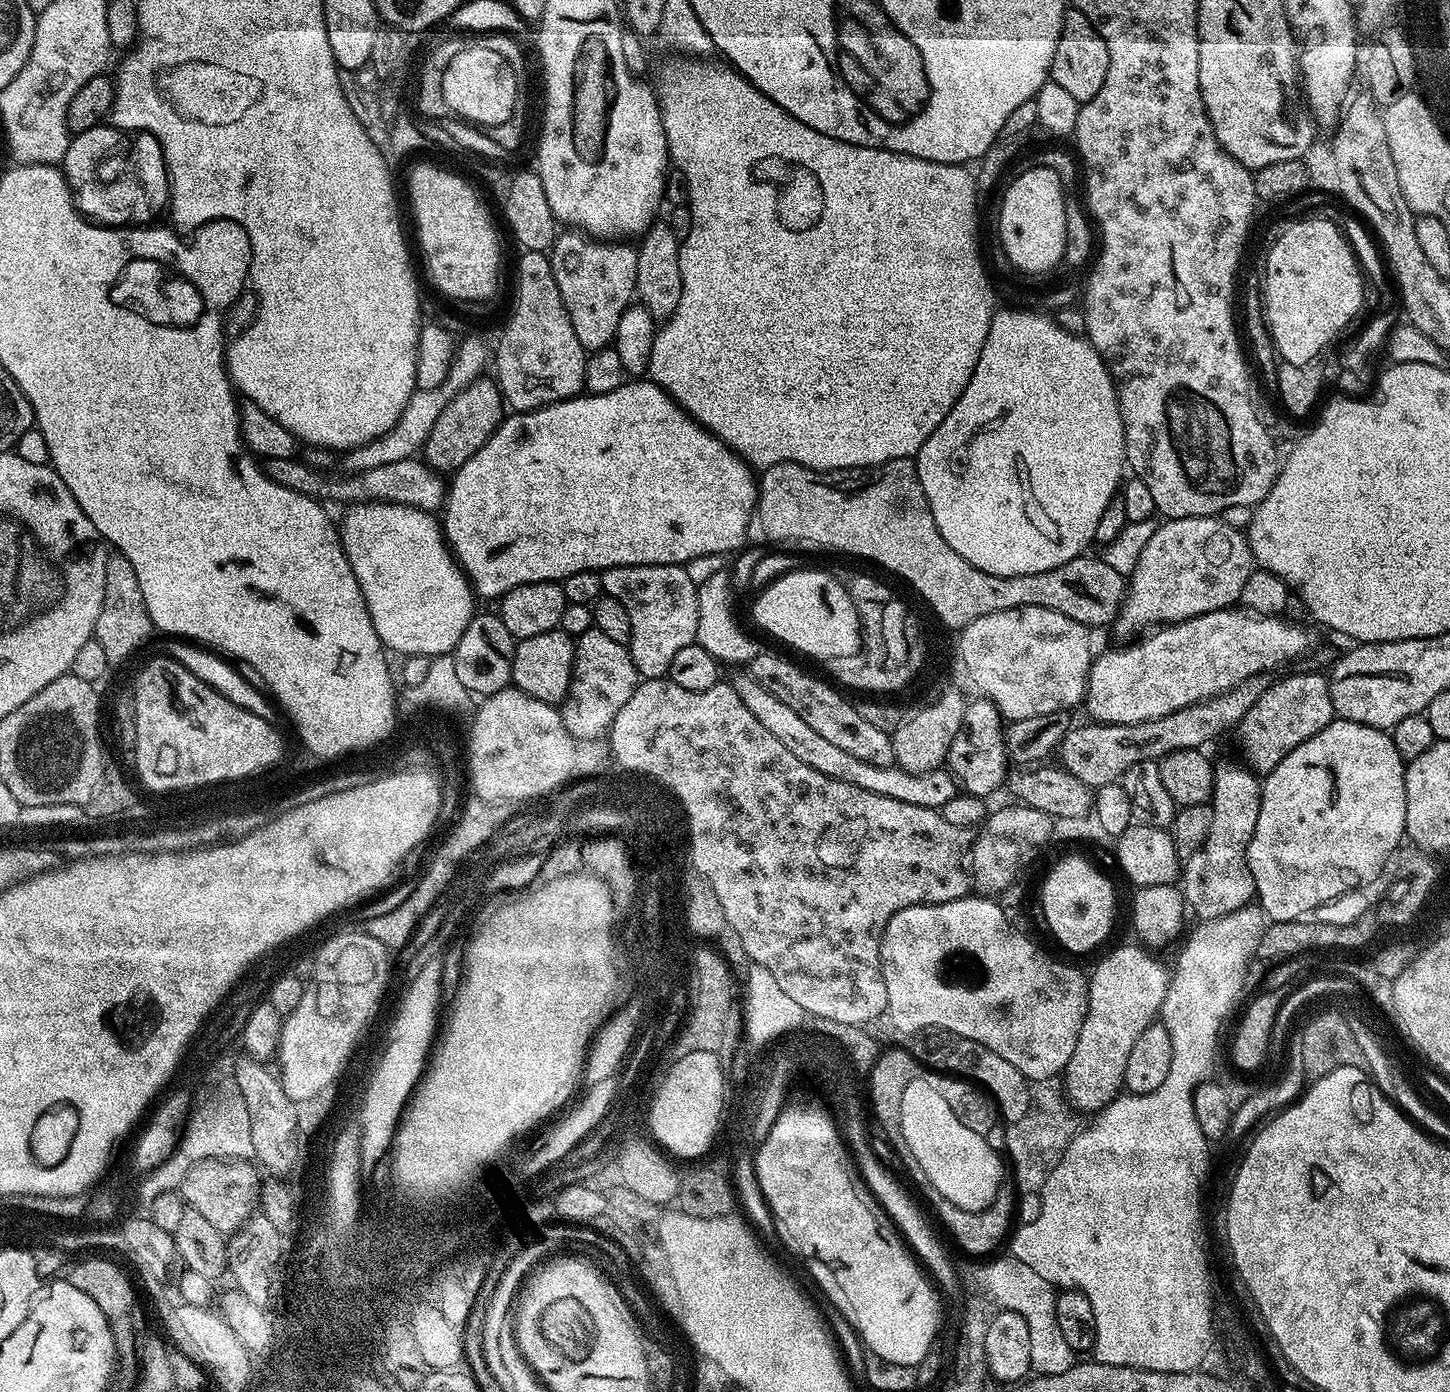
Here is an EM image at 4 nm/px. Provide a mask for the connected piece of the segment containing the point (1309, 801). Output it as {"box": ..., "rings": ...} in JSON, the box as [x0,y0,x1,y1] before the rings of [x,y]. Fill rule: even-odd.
{"box":[1248,718,1406,921],"rings":[[[1339,718],[1333,719],[1332,723],[1326,725],[1314,738],[1302,742],[1274,770],[1263,777],[1260,789],[1260,809],[1258,810],[1258,822],[1254,826],[1252,841],[1248,843],[1248,865],[1250,874],[1254,878],[1256,887],[1255,899],[1259,907],[1264,909],[1264,915],[1269,921],[1298,920],[1299,915],[1306,911],[1313,911],[1315,907],[1322,906],[1328,901],[1335,901],[1344,892],[1359,889],[1373,883],[1375,876],[1387,866],[1393,859],[1394,853],[1401,847],[1406,833],[1406,786],[1404,785],[1404,769],[1406,762],[1398,754],[1391,735],[1379,728],[1371,728],[1358,722],[1350,722]]]}

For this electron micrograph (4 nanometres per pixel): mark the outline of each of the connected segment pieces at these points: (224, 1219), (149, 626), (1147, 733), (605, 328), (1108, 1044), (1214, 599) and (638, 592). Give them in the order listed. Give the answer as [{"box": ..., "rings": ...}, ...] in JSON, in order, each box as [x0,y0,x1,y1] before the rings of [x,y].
[{"box":[178,1159,261,1234],"rings":[[[240,1159],[200,1160],[190,1166],[178,1192],[187,1207],[198,1210],[198,1214],[203,1214],[219,1232],[231,1234],[257,1211],[256,1195],[260,1192],[261,1173],[258,1168],[256,1173],[255,1167],[255,1163]]]},{"box":[94,555,154,666],"rings":[[[109,555],[106,562],[106,592],[102,598],[102,610],[98,614],[94,638],[102,646],[109,665],[116,666],[128,660],[154,633],[154,625],[146,610],[146,598],[142,598],[142,586],[134,575],[134,566],[125,556]]]},{"box":[1059,673,1273,790],"rings":[[[1269,673],[1252,675],[1238,686],[1211,696],[1208,700],[1199,700],[1189,708],[1146,722],[1133,724],[1087,722],[1088,724],[1082,725],[1081,728],[1073,726],[1060,743],[1059,763],[1087,788],[1095,790],[1107,784],[1117,783],[1126,774],[1126,770],[1134,766],[1134,762],[1159,761],[1160,757],[1174,750],[1203,749],[1208,746],[1204,744],[1210,743],[1215,736],[1222,735],[1227,728],[1235,729],[1253,708],[1254,702],[1273,682],[1273,677]]]},{"box":[550,230,638,353],"rings":[[[564,230],[556,237],[555,244],[550,249],[550,259],[552,261],[552,269],[554,270],[554,282],[558,282],[558,294],[562,294],[562,302],[566,306],[566,310],[570,314],[570,326],[574,326],[574,334],[578,334],[578,342],[582,342],[582,346],[589,353],[598,352],[600,349],[607,349],[609,345],[616,339],[616,331],[618,330],[618,322],[622,322],[622,314],[633,303],[636,296],[636,275],[638,274],[638,251],[635,247],[627,248],[624,242],[609,242],[601,240],[594,236],[589,236],[579,230]]]},{"box":[1062,943,1170,1114],"rings":[[[1139,943],[1124,944],[1106,953],[1090,972],[1088,1013],[1082,1022],[1078,1046],[1074,1046],[1074,1054],[1062,1073],[1067,1102],[1076,1112],[1095,1114],[1122,1092],[1130,1050],[1138,1034],[1159,1017],[1166,998],[1170,968],[1156,956],[1159,955]]]},{"box":[1114,516,1254,638],"rings":[[[1191,516],[1167,519],[1157,525],[1153,537],[1142,550],[1138,566],[1127,581],[1124,605],[1120,607],[1114,621],[1118,635],[1132,638],[1153,626],[1176,624],[1180,620],[1189,620],[1219,608],[1233,607],[1239,601],[1242,588],[1254,571],[1252,551],[1247,535],[1222,520],[1224,519],[1216,516]]]},{"box":[600,564,698,680],"rings":[[[623,564],[617,568],[606,568],[600,572],[605,593],[612,596],[630,614],[630,642],[626,645],[632,654],[637,672],[644,680],[659,680],[667,677],[670,662],[678,650],[696,643],[698,630],[698,585],[692,581],[687,567],[678,564]]]}]

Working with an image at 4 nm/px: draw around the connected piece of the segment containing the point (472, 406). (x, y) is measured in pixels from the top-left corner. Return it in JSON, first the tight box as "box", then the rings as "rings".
{"box":[422,378,506,474],"rings":[[[481,378],[470,382],[453,400],[448,401],[446,410],[438,414],[434,430],[426,438],[422,449],[423,459],[429,468],[441,474],[454,474],[494,434],[494,430],[506,415],[506,401],[500,395],[500,386],[492,378]]]}

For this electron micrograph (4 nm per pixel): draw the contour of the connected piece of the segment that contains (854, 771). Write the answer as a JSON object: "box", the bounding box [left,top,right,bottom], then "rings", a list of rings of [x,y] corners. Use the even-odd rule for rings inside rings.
{"box":[730,670,958,810],"rings":[[[747,670],[733,672],[736,673],[730,677],[732,689],[738,694],[738,698],[742,698],[750,714],[754,714],[754,718],[758,718],[758,722],[762,722],[762,726],[766,726],[766,730],[770,730],[770,734],[774,734],[774,738],[778,738],[778,742],[782,742],[782,746],[786,746],[786,750],[794,754],[794,758],[806,762],[806,766],[818,770],[818,774],[826,774],[838,782],[846,782],[850,786],[858,786],[862,790],[870,790],[874,794],[882,794],[886,798],[894,798],[898,802],[910,802],[910,806],[923,808],[939,810],[942,806],[946,806],[946,802],[950,802],[950,798],[958,795],[957,777],[949,772],[947,767],[926,770],[926,774],[910,774],[910,770],[902,770],[896,767],[895,763],[874,766],[870,762],[862,762],[860,758],[854,758],[854,754],[846,754],[842,746],[834,746],[834,742],[822,738],[818,730],[806,726],[806,722],[802,722],[802,718],[798,718],[798,714],[794,714],[794,710],[786,706],[786,702],[782,702],[782,698],[770,694],[770,690],[759,684],[751,672]]]}

